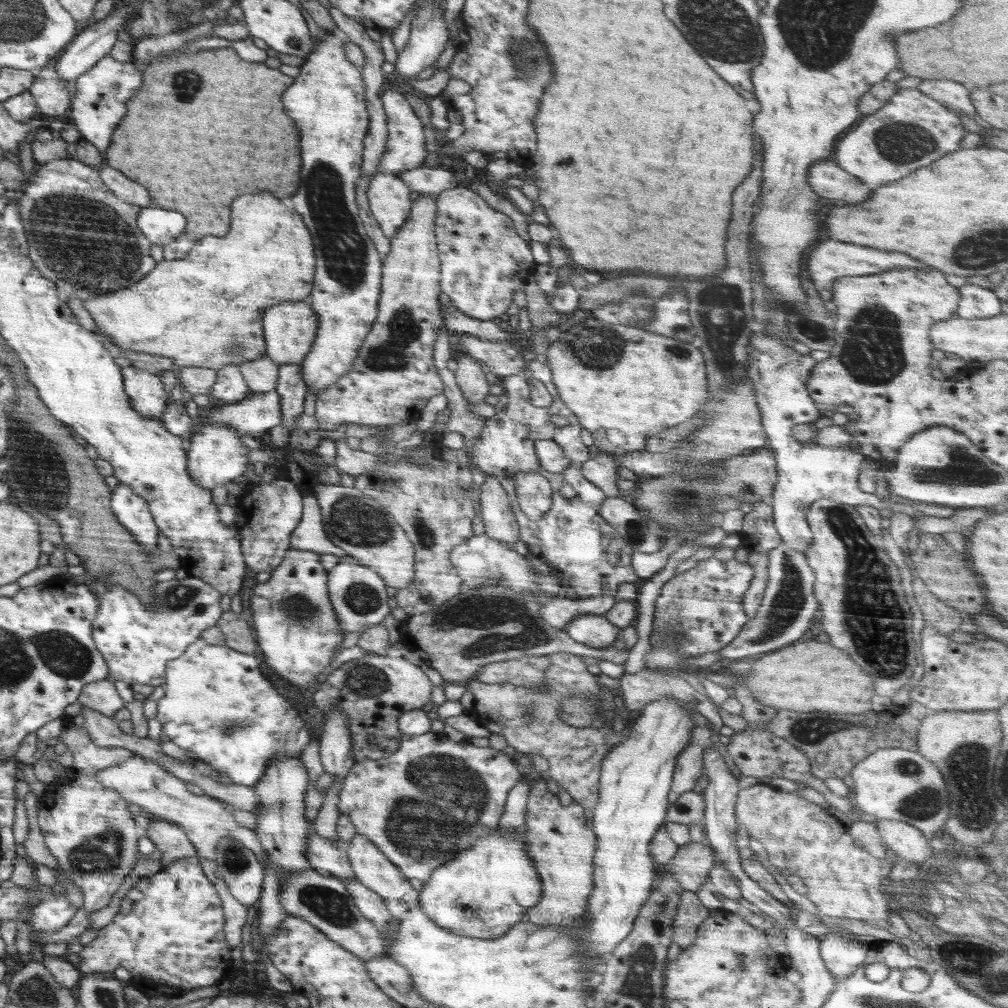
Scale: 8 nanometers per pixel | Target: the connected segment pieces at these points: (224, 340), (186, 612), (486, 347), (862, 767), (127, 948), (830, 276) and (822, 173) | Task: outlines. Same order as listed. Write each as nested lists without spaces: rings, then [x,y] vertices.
[[[270,192],[238,196],[232,202],[232,226],[224,238],[200,239],[185,258],[157,262],[146,278],[120,291],[84,300],[100,336],[113,338],[123,350],[170,358],[177,370],[200,366],[214,371],[228,364],[239,366],[265,355],[262,315],[270,305],[302,301],[313,289],[315,250],[302,216],[288,210]]]
[[[196,576],[158,581],[152,589],[154,599],[149,608],[122,585],[112,585],[106,591],[97,589],[95,593],[98,609],[93,622],[94,644],[109,666],[109,675],[131,685],[162,686],[166,664],[182,655],[223,614],[219,606],[223,595]]]
[[[466,332],[455,333],[460,346],[471,358],[480,362],[487,372],[503,378],[525,372],[527,364],[522,359],[522,352],[515,348],[500,342],[483,340]]]
[[[904,748],[880,749],[854,765],[850,778],[854,780],[854,787],[850,790],[851,798],[859,813],[871,814],[876,819],[906,822],[922,831],[929,841],[948,819],[950,798],[946,792],[946,782],[936,764],[926,760],[917,750],[912,752]]]
[[[186,855],[183,858],[174,860],[170,866],[162,868],[157,874],[152,877],[143,877],[130,891],[126,891],[122,900],[120,900],[120,908],[118,914],[110,921],[110,924],[101,928],[97,937],[84,946],[84,950],[80,952],[82,961],[77,964],[78,970],[84,975],[96,972],[113,972],[116,968],[126,968],[132,975],[131,982],[136,989],[159,991],[165,995],[166,998],[173,996],[182,996],[194,988],[206,988],[206,986],[218,985],[226,976],[227,971],[232,968],[232,948],[227,942],[224,932],[225,918],[222,908],[222,900],[216,891],[216,888],[210,880],[205,876],[203,870],[199,865],[199,861],[194,855]]]
[[[826,240],[822,242],[816,250],[812,251],[809,256],[807,266],[807,276],[812,280],[812,284],[818,291],[822,289],[831,289],[833,282],[846,276],[864,276],[870,274],[878,274],[894,268],[906,268],[906,270],[928,270],[930,265],[916,260],[906,253],[876,250],[866,246],[856,246],[856,244],[840,244],[838,240]]]
[[[834,159],[816,162],[808,168],[808,185],[820,196],[828,196],[830,200],[844,200],[848,204],[866,202],[872,196],[872,188],[862,184],[857,176],[850,176],[840,168]]]

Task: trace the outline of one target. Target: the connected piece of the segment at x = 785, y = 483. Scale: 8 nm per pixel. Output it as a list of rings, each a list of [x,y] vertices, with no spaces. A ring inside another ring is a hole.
[[[756,327],[755,334],[749,343],[747,376],[750,377],[754,385],[755,400],[760,413],[762,413],[762,426],[766,431],[766,435],[768,435],[767,447],[774,451],[774,457],[776,457],[777,461],[778,480],[776,485],[774,485],[769,501],[773,510],[774,526],[781,542],[784,542],[788,548],[802,553],[810,548],[814,537],[812,537],[808,521],[806,521],[806,512],[812,502],[821,498],[832,498],[855,507],[874,506],[878,510],[887,508],[890,504],[910,504],[910,499],[906,500],[906,497],[894,493],[890,493],[888,499],[884,498],[882,500],[876,495],[876,492],[866,493],[860,490],[857,482],[864,467],[865,457],[862,455],[862,452],[854,452],[850,446],[837,448],[798,442],[792,436],[792,427],[800,423],[814,422],[823,413],[817,408],[814,400],[810,399],[809,390],[806,387],[808,380],[813,376],[813,369],[816,363],[810,356],[802,356],[792,347],[784,347],[775,337],[766,335]]]

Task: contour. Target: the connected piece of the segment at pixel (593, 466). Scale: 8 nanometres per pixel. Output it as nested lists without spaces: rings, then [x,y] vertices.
[[[597,454],[595,458],[590,458],[582,467],[582,475],[602,489],[607,497],[618,497],[620,492],[616,485],[617,461],[608,454]]]

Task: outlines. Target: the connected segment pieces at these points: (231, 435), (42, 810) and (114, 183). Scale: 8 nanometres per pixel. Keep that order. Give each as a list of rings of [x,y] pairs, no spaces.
[[[210,421],[202,425],[188,441],[189,474],[194,483],[212,490],[216,486],[244,476],[246,465],[249,464],[249,448],[240,441],[240,437],[238,431],[226,423]]]
[[[87,775],[83,778],[75,776],[68,778],[59,788],[49,787],[42,794],[37,795],[39,811],[37,812],[37,824],[45,841],[48,851],[58,860],[60,869],[64,872],[64,877],[68,877],[72,883],[82,889],[83,904],[68,926],[56,930],[56,932],[42,932],[36,937],[41,940],[42,945],[63,942],[80,936],[87,930],[88,916],[96,910],[104,908],[112,895],[120,890],[121,883],[126,876],[136,868],[138,861],[143,860],[140,850],[138,850],[138,826],[132,820],[132,814],[128,812],[128,801],[124,799],[116,789],[104,787],[95,775]]]
[[[105,163],[99,169],[99,176],[102,182],[123,201],[130,202],[130,204],[136,204],[136,206],[144,207],[150,204],[150,194],[144,186],[132,182],[130,178],[126,178],[120,170],[112,168],[108,163]]]

